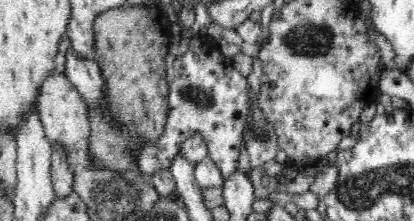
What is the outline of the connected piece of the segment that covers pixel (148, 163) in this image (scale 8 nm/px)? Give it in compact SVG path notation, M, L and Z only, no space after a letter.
M208 35L197 37L187 46L185 54L176 54L176 49L168 51L165 61L167 63L167 78L169 86L168 117L165 119L164 132L154 144L143 144L139 149L132 151L138 167L143 174L152 175L157 171L169 168L175 153L180 145L193 133L199 133L207 142L208 156L217 164L223 183L236 171L239 165L239 151L242 147L242 137L245 134L246 120L250 115L249 96L246 78L232 67L231 58L219 50L216 40Z

